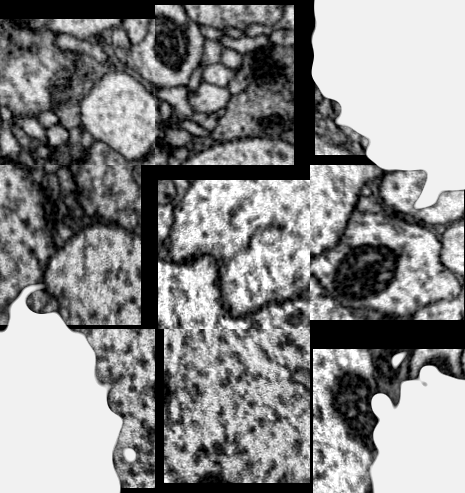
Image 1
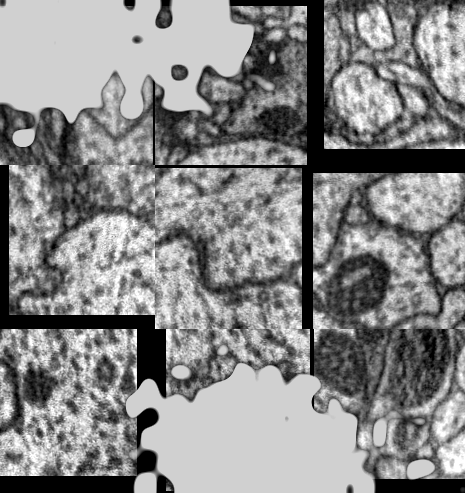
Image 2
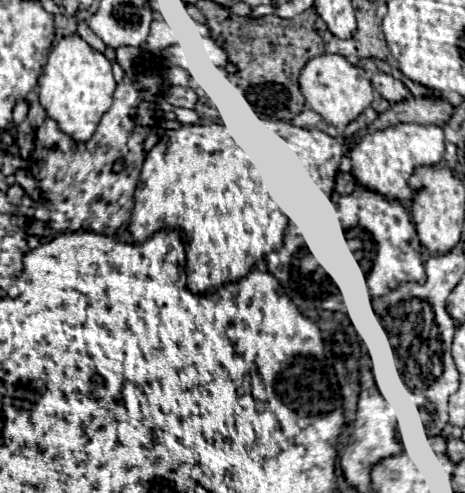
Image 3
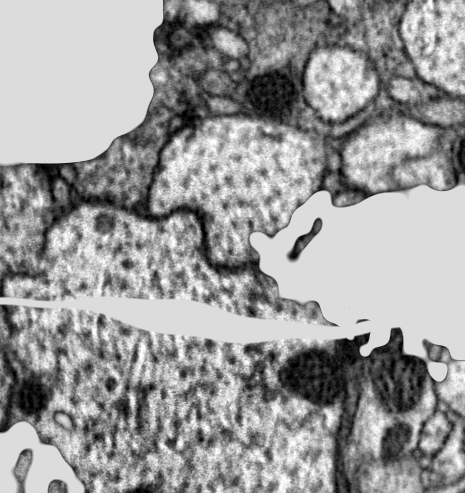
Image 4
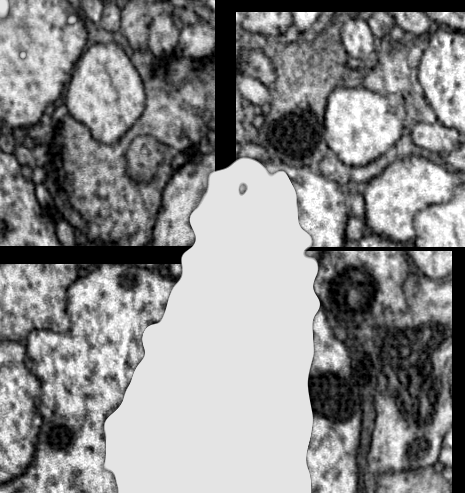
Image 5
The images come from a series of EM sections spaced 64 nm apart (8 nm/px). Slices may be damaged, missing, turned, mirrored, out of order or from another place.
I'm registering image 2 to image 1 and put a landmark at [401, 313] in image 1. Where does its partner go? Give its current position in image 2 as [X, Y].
[387, 328]

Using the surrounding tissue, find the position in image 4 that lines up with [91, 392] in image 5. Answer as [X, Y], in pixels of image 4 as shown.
[63, 347]

